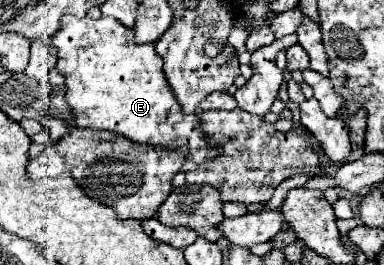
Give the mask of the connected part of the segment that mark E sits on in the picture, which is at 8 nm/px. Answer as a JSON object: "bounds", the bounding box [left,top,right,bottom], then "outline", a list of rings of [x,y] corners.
{"bounds":[52,17,208,149],"outline":[[[62,17],[60,29],[52,35],[58,49],[56,69],[66,77],[66,103],[74,115],[76,127],[104,129],[126,139],[162,149],[198,149],[208,147],[204,133],[196,129],[196,115],[184,117],[176,97],[168,89],[162,73],[162,61],[154,45],[136,45],[132,29],[112,17],[78,19]]]}

